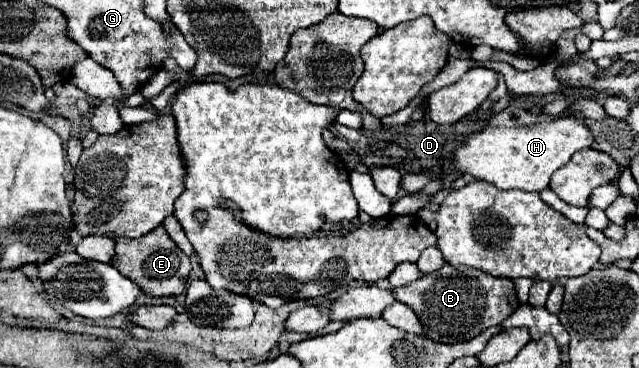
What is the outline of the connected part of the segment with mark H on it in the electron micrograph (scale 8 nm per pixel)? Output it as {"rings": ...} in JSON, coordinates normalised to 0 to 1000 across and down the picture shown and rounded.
{"rings":[[[897,315],[809,348],[759,342],[712,408],[706,446],[721,473],[737,473],[746,489],[768,495],[787,516],[809,511],[822,522],[847,522],[859,505],[859,484],[872,457],[884,451],[900,413],[925,402],[925,391],[928,364],[922,342],[909,321]]]}

